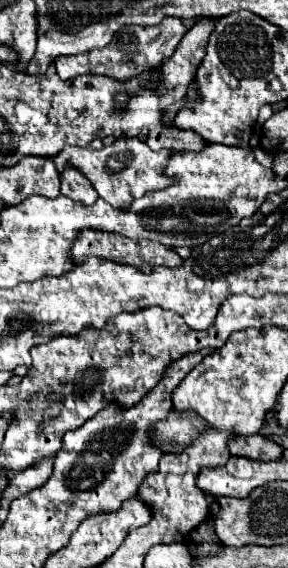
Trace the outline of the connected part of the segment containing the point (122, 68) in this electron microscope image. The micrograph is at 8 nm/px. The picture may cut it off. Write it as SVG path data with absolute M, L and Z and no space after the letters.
M165 18L161 24L151 27L124 26L115 33L112 41L105 48L89 51L89 54L85 56L87 60L83 60L83 54L59 56L55 60L57 74L61 76L61 80L69 80L69 78L81 76L81 74L103 74L103 76L109 76L115 80L131 80L143 72L149 72L149 70L153 72L153 68L159 68L161 62L175 52L177 44L185 32L187 32L187 28L177 18Z

